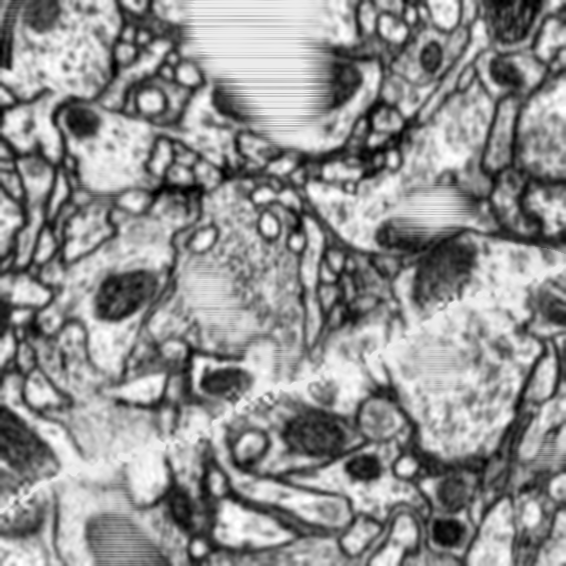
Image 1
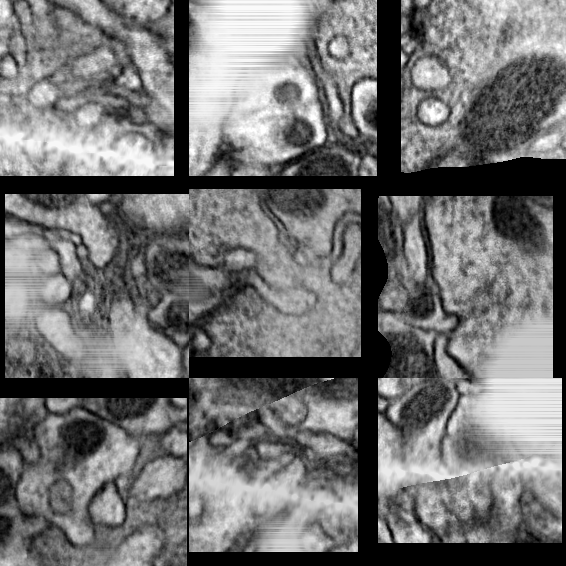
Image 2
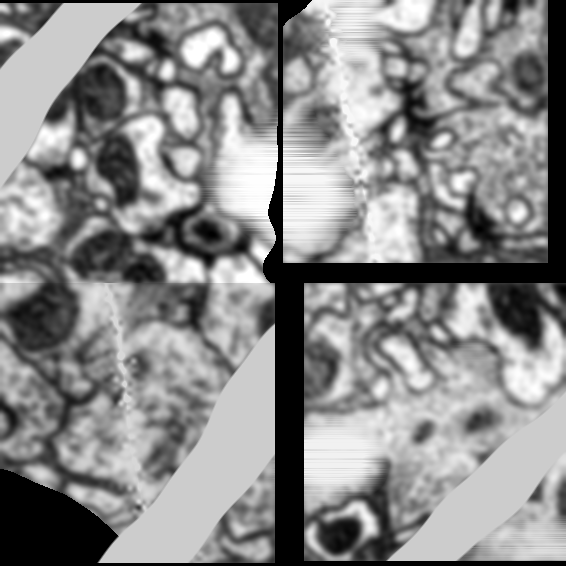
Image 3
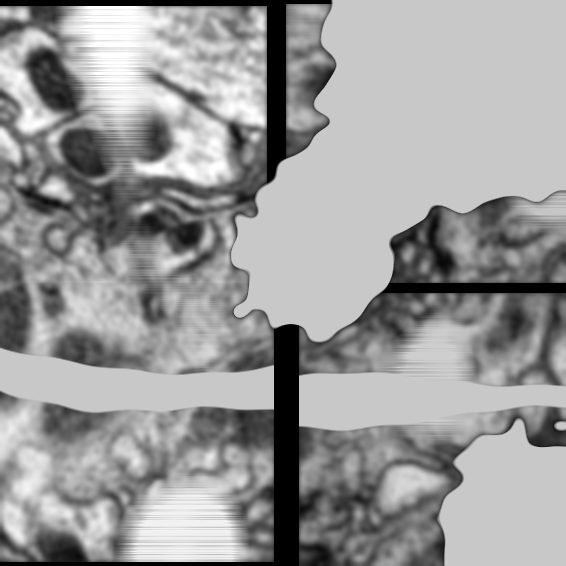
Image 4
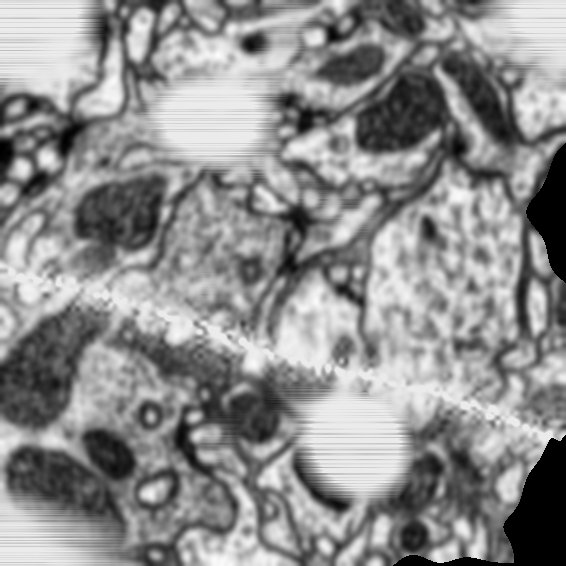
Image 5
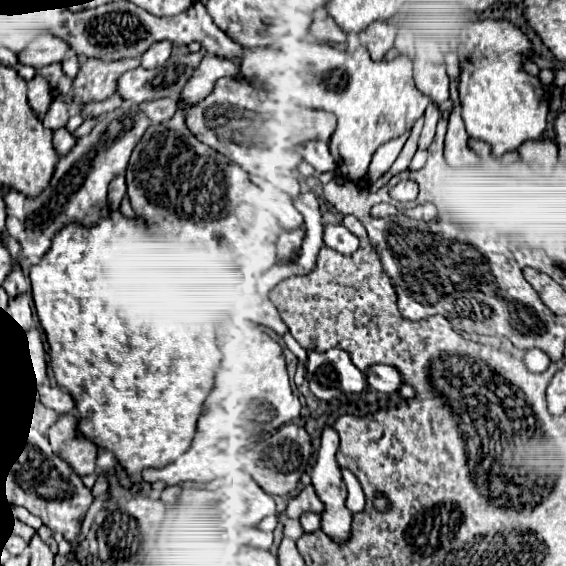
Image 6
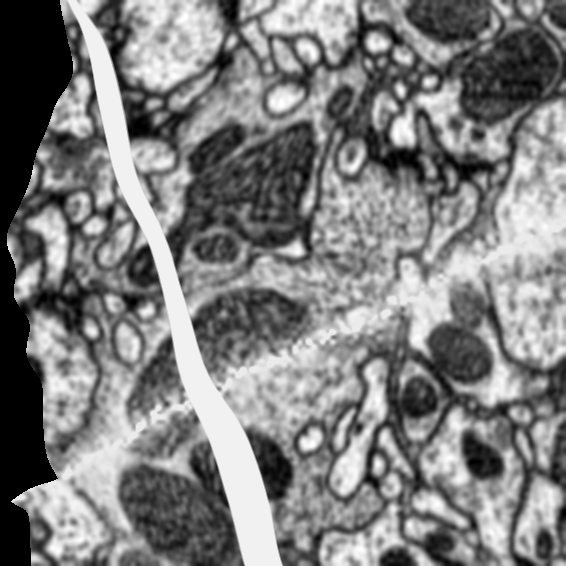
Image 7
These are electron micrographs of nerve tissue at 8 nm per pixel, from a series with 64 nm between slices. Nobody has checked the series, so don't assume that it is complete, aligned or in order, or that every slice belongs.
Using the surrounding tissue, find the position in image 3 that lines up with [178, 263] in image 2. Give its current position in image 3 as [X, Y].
[97, 247]

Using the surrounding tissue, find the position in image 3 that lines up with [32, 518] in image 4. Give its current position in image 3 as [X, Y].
[535, 340]

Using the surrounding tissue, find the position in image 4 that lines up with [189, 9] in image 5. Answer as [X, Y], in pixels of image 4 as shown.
[531, 425]

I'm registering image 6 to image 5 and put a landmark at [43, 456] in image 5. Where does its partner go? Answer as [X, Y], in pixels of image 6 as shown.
[501, 541]

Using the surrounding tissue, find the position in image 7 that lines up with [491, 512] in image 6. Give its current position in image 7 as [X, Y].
[174, 459]

